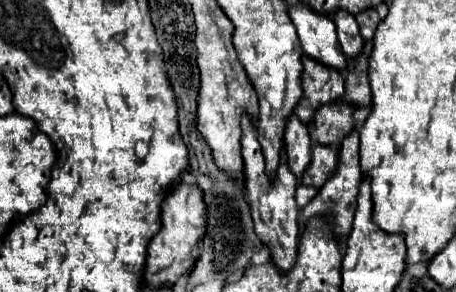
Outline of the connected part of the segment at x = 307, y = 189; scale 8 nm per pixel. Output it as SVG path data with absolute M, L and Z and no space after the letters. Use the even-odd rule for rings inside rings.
M298 184L296 189L296 203L300 209L304 208L304 205L308 205L312 199L314 199L314 195L318 193L318 187L314 187L311 185Z

